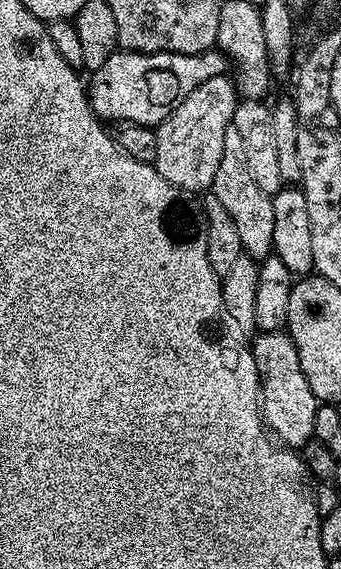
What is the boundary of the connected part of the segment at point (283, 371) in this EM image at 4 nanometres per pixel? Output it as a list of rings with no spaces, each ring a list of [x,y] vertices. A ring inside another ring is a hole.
[[[286,331],[259,332],[255,344],[250,345],[251,353],[259,375],[259,403],[264,425],[280,445],[292,450],[302,449],[313,439],[313,418],[321,401],[309,390],[305,373],[301,370],[301,358],[297,358],[297,346]]]

